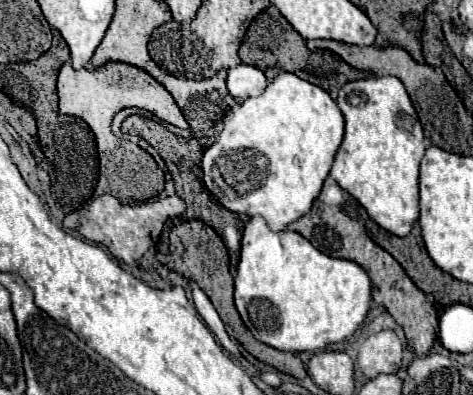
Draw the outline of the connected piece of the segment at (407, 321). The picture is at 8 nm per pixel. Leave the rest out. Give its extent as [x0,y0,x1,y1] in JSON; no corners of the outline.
[288,178,438,356]

